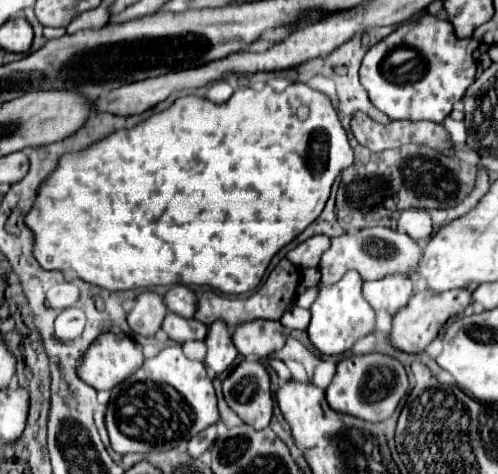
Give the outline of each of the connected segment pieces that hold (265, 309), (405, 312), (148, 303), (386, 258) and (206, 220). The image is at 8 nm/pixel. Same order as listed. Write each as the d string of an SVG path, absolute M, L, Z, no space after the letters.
M283 258L275 268L273 272L269 274L269 278L265 280L265 284L253 292L251 296L237 296L237 298L229 298L229 296L223 296L223 294L217 294L213 290L205 290L201 296L199 296L199 304L197 304L197 312L195 312L195 318L201 320L205 326L211 326L215 320L223 320L229 328L235 328L237 324L241 322L247 322L247 320L257 320L257 318L263 318L263 320L281 320L281 316L293 306L295 302L295 294L297 294L297 286L299 286L299 280L301 280L301 270L297 266L293 266L287 258Z
M423 290L417 292L409 304L405 308L401 308L395 316L393 316L393 326L387 334L389 342L393 348L409 352L409 354L417 354L423 352L425 346L437 336L439 328L447 322L447 318L453 314L459 314L467 308L467 304L471 302L471 292L469 290L455 290L455 292L443 292L443 294L435 294L431 290Z
M141 292L135 298L133 310L127 314L127 322L133 332L141 336L155 336L167 314L163 298L155 292Z
M383 226L365 228L359 232L347 232L341 236L331 238L329 250L323 252L319 270L321 270L321 282L323 284L335 284L347 270L357 270L363 280L377 280L393 272L409 274L417 268L417 262L421 258L421 248L415 240L411 240L407 234Z
M291 84L283 92L273 92L269 86L265 90L239 88L223 104L213 104L211 100L199 96L183 96L175 100L167 110L149 116L133 128L117 130L93 146L79 152L63 154L49 174L49 178L37 188L31 212L27 212L25 222L33 232L33 256L45 270L75 272L83 282L107 288L107 290L131 290L145 286L171 286L171 284L199 284L211 286L223 294L245 294L259 286L267 264L271 258L287 246L295 236L299 236L325 208L335 176L353 162L353 152L347 140L347 132L341 126L331 100L309 88L307 84Z

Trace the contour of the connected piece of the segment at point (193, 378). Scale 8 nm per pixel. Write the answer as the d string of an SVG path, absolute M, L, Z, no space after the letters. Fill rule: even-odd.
M181 344L167 346L155 358L147 358L137 372L117 384L105 414L111 448L119 454L171 450L215 422L219 422L219 412L213 382L205 364L187 358Z

